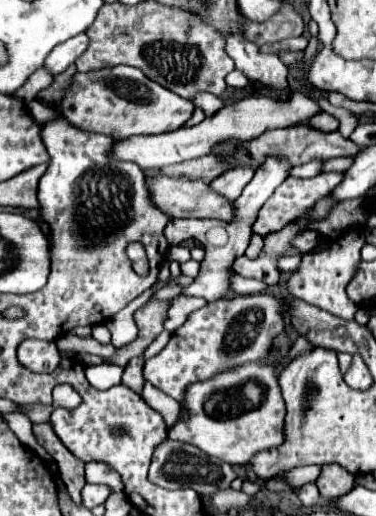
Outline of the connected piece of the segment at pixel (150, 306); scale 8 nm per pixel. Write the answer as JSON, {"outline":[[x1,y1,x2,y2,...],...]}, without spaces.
{"outline":[[151,298,143,308,139,308,135,312,135,322,139,328,137,338,133,342,117,348,117,354,113,354,111,358,105,358,105,362,113,362,113,364,125,368,131,358,141,356,149,344,163,332,167,308,169,308,167,300,157,300,157,298]]}

